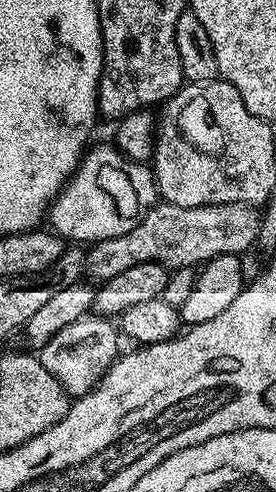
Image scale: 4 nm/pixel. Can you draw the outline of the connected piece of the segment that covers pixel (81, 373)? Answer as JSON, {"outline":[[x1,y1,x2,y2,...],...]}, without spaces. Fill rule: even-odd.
{"outline":[[88,315,77,319,77,323,69,323,69,327,61,327,53,339,38,346,37,356,41,367,45,367,45,371,57,379,57,383,61,383,68,395,72,398,84,397,98,385,116,357,120,356,119,341,121,342,120,330,108,318]]}

